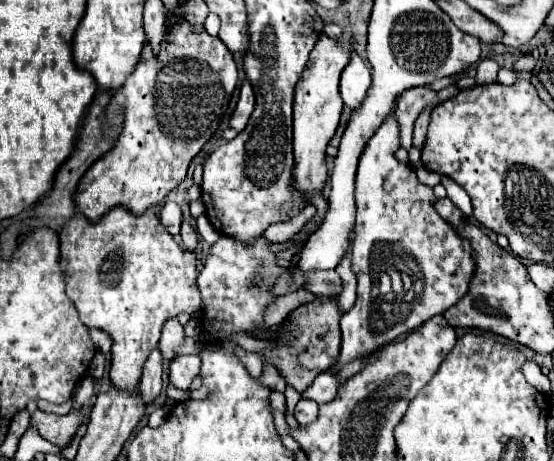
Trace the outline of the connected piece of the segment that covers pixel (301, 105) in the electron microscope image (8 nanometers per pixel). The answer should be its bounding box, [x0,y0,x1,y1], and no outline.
[294,30,354,202]

